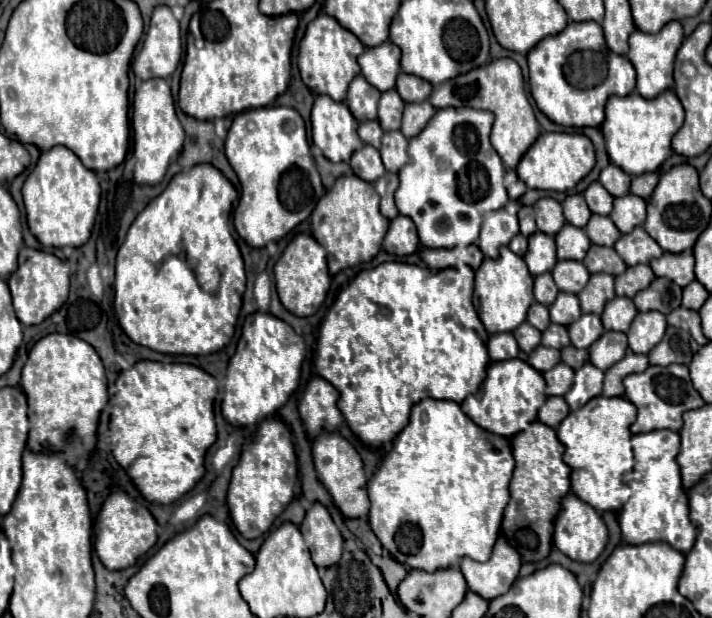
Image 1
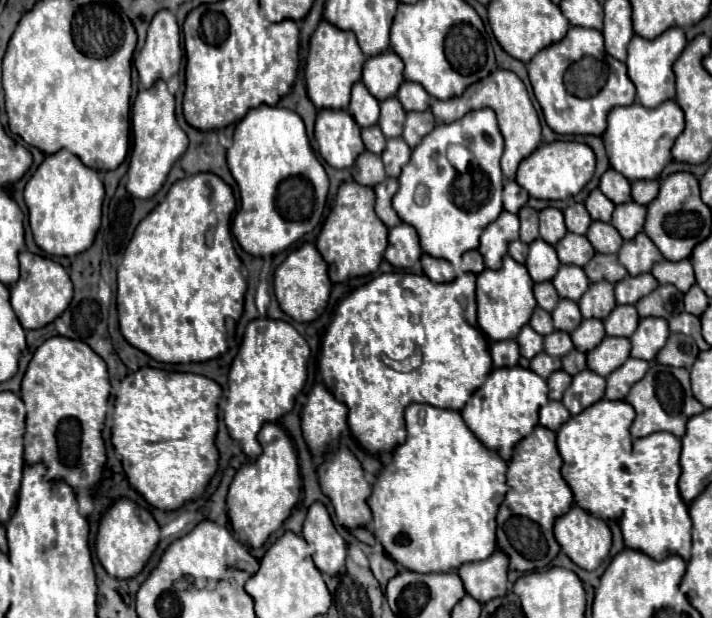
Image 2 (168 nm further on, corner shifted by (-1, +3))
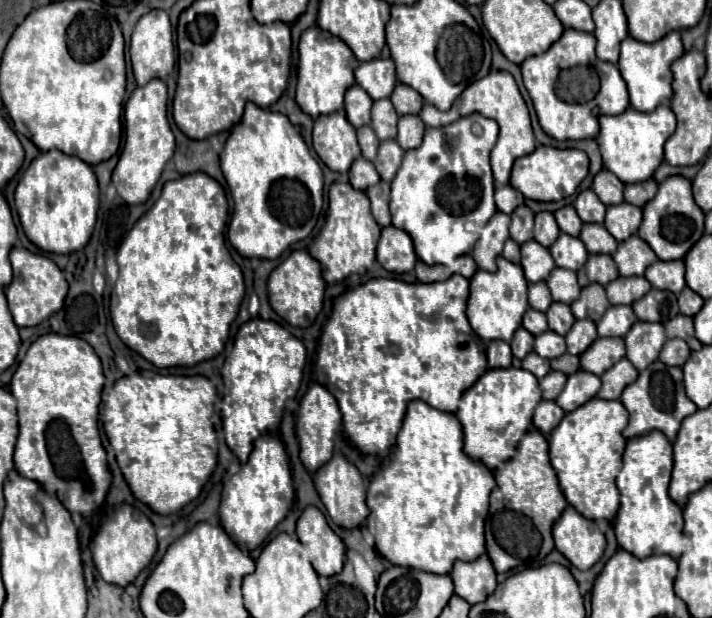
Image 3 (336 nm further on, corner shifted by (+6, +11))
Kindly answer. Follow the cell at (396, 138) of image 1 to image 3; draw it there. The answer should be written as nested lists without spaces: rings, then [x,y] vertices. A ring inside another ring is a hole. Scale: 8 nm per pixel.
[[[396,140],[380,142],[378,158],[374,160],[374,166],[376,166],[382,180],[392,182],[392,178],[396,176],[400,164],[402,164],[402,156],[404,156],[404,150],[398,146]]]

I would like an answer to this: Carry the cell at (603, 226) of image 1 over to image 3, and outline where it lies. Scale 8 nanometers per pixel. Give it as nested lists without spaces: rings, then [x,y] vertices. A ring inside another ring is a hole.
[[[584,224],[580,240],[590,254],[612,254],[618,246],[616,238],[604,228],[604,224]]]

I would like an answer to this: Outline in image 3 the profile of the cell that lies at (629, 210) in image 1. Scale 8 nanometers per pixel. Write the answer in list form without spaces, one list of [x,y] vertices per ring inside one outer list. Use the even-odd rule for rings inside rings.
[[[622,202],[622,204],[616,204],[616,206],[608,206],[604,226],[620,242],[620,240],[626,240],[628,236],[632,236],[638,230],[640,220],[642,220],[642,210],[634,204]]]

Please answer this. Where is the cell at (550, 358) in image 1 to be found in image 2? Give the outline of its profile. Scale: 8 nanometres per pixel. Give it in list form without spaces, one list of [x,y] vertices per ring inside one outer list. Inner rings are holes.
[[[541,352],[541,354],[537,354],[537,356],[531,360],[531,370],[533,370],[535,374],[543,376],[543,380],[547,380],[551,372],[561,370],[561,358],[547,356],[545,352]]]

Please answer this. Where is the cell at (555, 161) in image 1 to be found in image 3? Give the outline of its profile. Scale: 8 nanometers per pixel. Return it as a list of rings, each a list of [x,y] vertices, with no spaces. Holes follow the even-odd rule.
[[[538,146],[532,154],[526,154],[514,162],[510,184],[518,188],[530,200],[562,200],[576,192],[580,182],[588,174],[588,156],[578,148],[554,148],[554,146]]]

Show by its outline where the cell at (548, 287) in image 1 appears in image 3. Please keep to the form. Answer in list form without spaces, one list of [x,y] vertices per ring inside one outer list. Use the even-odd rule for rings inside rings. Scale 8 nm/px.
[[[534,282],[528,286],[528,302],[532,308],[536,308],[540,312],[548,310],[548,306],[552,304],[552,296],[550,296],[546,282]]]

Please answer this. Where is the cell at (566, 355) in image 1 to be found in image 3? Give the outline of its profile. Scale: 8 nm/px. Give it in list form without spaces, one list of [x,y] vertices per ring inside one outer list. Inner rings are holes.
[[[564,354],[564,356],[558,356],[558,358],[552,358],[550,360],[550,366],[552,370],[558,370],[558,372],[564,372],[564,374],[572,374],[580,368],[580,362],[578,362],[578,356],[574,354]]]

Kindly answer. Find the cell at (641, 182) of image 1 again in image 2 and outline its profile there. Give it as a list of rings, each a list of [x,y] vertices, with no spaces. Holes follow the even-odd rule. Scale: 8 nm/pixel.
[[[637,180],[631,184],[631,198],[637,204],[647,206],[655,196],[659,194],[659,182],[657,180]]]

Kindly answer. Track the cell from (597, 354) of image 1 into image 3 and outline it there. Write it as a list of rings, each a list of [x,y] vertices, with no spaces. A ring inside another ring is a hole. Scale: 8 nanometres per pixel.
[[[596,338],[592,346],[580,354],[580,366],[586,372],[600,376],[624,356],[626,356],[626,348],[622,338]]]

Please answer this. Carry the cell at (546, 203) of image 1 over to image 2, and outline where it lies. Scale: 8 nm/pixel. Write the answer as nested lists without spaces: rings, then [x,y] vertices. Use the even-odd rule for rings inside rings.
[[[545,208],[539,212],[539,218],[541,218],[541,238],[547,244],[555,246],[567,234],[563,212],[557,208]]]

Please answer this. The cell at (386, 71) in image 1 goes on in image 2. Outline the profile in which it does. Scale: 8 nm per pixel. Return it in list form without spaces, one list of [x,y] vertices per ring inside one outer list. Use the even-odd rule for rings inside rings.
[[[395,52],[367,58],[361,80],[377,100],[387,100],[387,96],[397,94],[403,82],[403,60]]]

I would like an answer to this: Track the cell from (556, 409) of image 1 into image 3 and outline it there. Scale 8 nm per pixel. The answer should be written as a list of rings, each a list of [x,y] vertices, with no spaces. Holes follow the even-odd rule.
[[[542,400],[534,408],[534,426],[540,428],[540,432],[544,432],[544,436],[548,436],[552,432],[552,428],[556,428],[556,424],[560,424],[562,416],[564,416],[564,410],[554,400]]]

